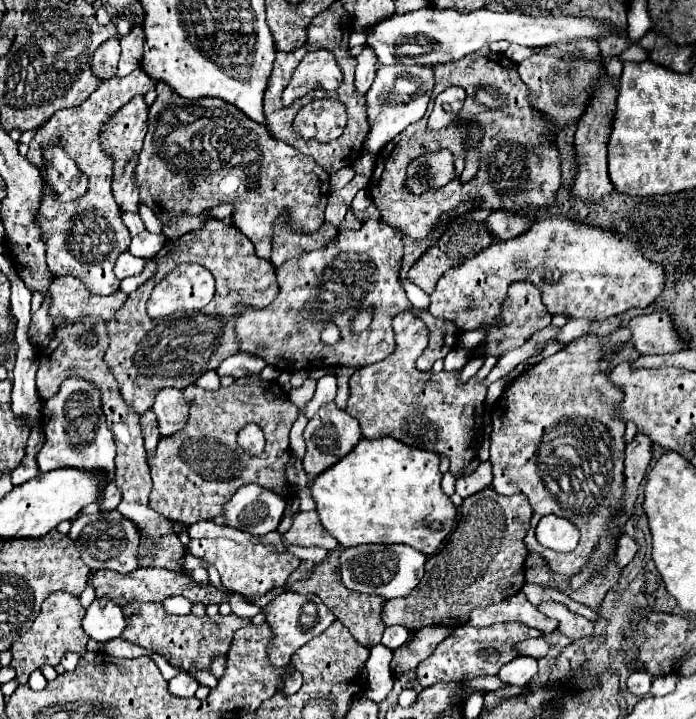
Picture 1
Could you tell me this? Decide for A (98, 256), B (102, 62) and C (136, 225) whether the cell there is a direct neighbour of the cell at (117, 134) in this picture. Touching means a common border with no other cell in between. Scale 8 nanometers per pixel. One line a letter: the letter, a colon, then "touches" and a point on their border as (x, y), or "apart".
A: touches (112, 153)
B: apart
C: touches (128, 211)

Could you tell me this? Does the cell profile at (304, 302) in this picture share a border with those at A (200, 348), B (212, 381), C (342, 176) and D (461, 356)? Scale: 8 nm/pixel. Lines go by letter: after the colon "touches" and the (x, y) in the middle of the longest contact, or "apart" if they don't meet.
A: touches (255, 308)
B: apart
C: apart
D: touches (449, 352)

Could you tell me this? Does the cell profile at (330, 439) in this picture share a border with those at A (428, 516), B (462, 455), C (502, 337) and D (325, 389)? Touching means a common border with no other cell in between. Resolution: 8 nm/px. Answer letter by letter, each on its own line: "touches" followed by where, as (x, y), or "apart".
A: touches (337, 462)
B: touches (355, 419)
C: apart
D: touches (319, 408)

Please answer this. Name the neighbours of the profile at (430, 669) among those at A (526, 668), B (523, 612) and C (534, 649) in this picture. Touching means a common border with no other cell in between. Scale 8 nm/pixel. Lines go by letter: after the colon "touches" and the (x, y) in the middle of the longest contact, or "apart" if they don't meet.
A: touches (506, 663)
B: touches (507, 621)
C: touches (525, 639)

